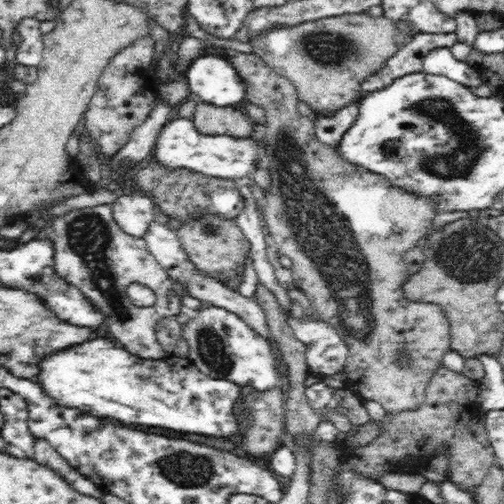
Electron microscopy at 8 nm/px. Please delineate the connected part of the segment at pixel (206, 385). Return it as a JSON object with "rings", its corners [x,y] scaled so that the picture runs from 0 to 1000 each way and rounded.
{"rings":[[[190,671],[83,708],[77,718],[77,740],[67,756],[111,796],[115,806],[151,810],[167,821],[234,841],[246,837],[329,849],[345,857],[405,861],[425,869],[452,869],[476,861],[476,837],[466,808],[476,794],[478,766],[448,752],[409,746],[373,710],[357,712],[335,704],[325,712],[286,712],[254,698],[232,679],[226,683],[218,671]]]}

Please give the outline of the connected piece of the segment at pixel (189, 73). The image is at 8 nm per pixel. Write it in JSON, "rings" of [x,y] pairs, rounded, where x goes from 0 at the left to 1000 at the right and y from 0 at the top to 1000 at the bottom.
{"rings":[[[433,105],[395,111],[373,131],[367,143],[367,155],[373,173],[377,173],[377,183],[391,187],[393,200],[433,212],[478,212],[488,200],[488,173],[484,173],[484,165],[472,151],[468,137],[452,119],[452,111]]]}

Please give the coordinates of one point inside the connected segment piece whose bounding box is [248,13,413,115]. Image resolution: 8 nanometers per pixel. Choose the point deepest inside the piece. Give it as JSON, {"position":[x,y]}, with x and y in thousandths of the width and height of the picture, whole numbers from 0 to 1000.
{"position":[647,119]}

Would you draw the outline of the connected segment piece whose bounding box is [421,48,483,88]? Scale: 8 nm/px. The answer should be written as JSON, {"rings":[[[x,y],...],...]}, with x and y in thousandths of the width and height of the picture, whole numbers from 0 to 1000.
{"rings":[[[891,95],[855,99],[839,115],[839,137],[835,141],[845,147],[883,151],[933,175],[944,175],[958,165],[948,135],[907,119]]]}

